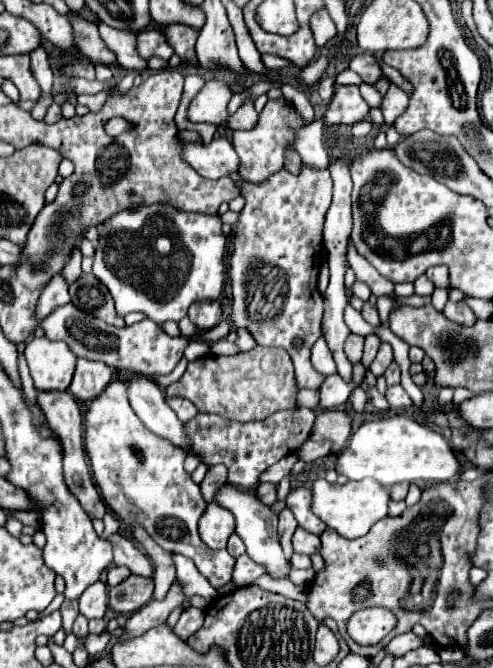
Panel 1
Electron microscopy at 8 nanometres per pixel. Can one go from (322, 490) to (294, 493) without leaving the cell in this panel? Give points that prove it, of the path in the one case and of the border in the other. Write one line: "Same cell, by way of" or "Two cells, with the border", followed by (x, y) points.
Two cells, with the border (310, 488), (312, 494), (311, 510), (313, 511), (313, 514), (315, 514), (315, 516), (318, 516), (328, 527)

